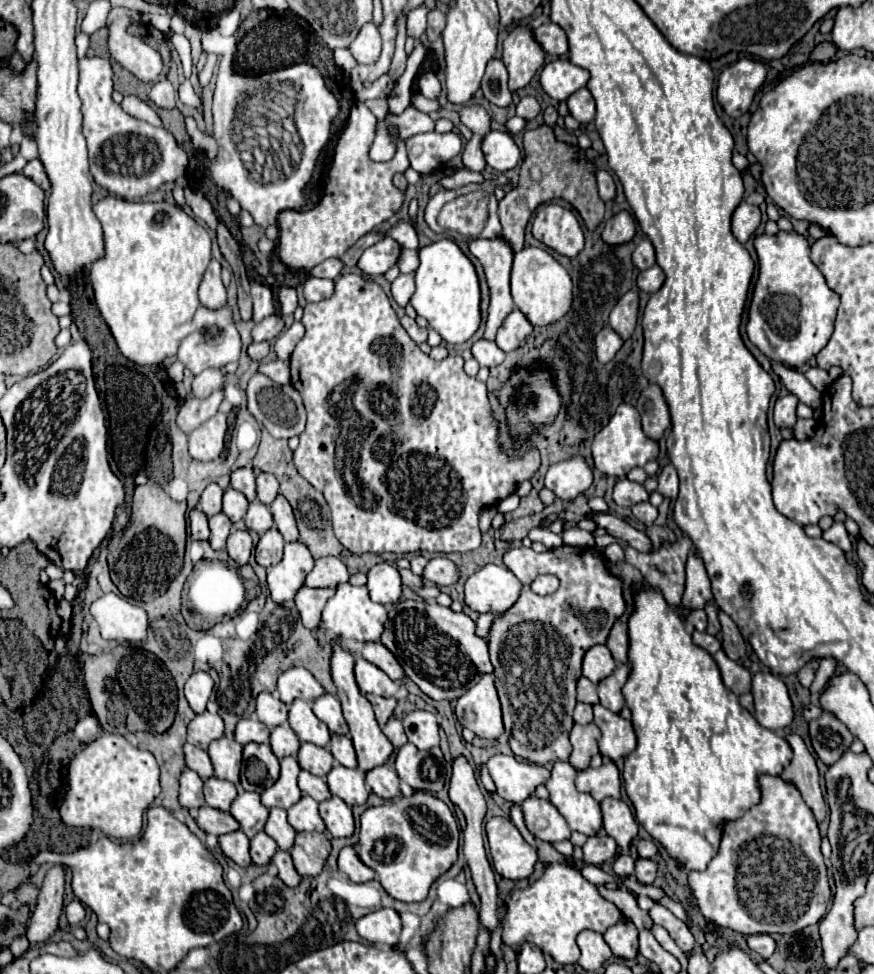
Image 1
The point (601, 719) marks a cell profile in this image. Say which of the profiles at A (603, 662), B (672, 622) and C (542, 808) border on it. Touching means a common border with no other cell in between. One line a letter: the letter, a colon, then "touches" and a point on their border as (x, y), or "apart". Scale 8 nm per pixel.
A: apart
B: touches (635, 737)
C: apart

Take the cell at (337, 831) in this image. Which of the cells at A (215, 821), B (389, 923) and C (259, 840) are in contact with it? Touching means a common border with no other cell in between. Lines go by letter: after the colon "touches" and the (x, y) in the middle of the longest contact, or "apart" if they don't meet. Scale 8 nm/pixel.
A: apart
B: apart
C: apart

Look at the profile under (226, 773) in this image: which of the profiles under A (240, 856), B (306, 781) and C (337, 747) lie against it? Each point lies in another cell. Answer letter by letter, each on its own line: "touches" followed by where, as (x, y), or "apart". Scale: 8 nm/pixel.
A: apart
B: apart
C: apart

